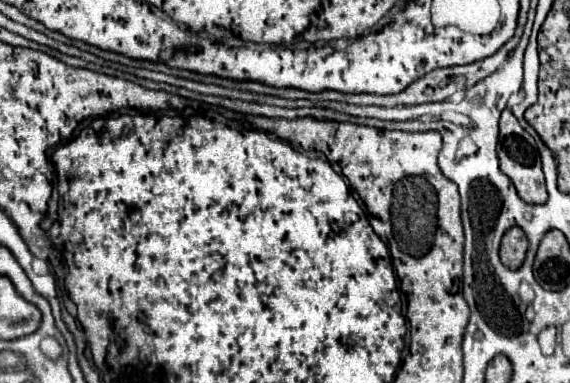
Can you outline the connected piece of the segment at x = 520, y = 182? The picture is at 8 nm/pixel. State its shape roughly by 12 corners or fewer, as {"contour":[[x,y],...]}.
{"contour":[[511,110],[499,122],[501,170],[529,204],[547,200],[535,138]]}

